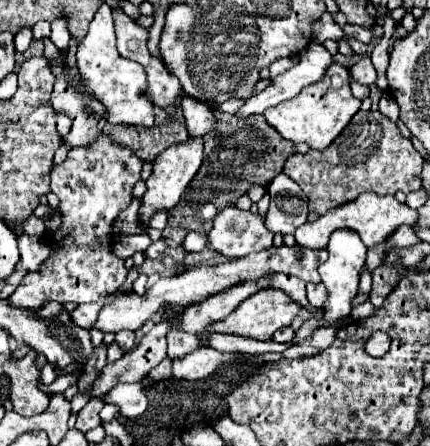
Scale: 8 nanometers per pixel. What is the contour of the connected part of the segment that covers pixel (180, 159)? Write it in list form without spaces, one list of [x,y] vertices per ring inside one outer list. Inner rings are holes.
[[[188,138],[186,144],[176,144],[172,148],[166,148],[162,152],[162,156],[158,156],[154,160],[154,170],[152,170],[152,176],[146,180],[146,192],[142,196],[142,206],[140,206],[140,224],[142,224],[142,230],[148,228],[150,224],[150,218],[156,214],[156,212],[170,212],[180,196],[184,194],[186,186],[190,184],[190,180],[196,176],[200,164],[202,164],[202,138]]]

